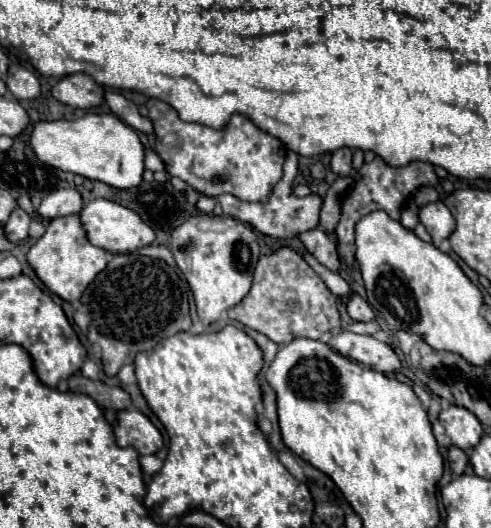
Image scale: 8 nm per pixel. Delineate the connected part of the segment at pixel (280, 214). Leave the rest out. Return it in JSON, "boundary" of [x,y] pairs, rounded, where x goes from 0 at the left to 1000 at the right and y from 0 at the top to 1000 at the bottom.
{"boundary":[[[589,284],[576,313],[574,339],[554,358],[546,381],[538,381],[538,384],[501,384],[501,381],[489,381],[477,369],[448,369],[444,384],[452,388],[460,407],[468,407],[477,415],[489,415],[497,422],[509,422],[530,441],[538,441],[546,449],[558,449],[558,453],[574,453],[574,456],[595,456],[611,441],[631,438],[631,434],[640,434],[648,426],[644,411],[652,411],[652,396],[656,396],[656,377],[648,369],[640,369],[640,366],[619,373],[619,377],[599,373],[595,350],[607,322],[607,294]]]}

